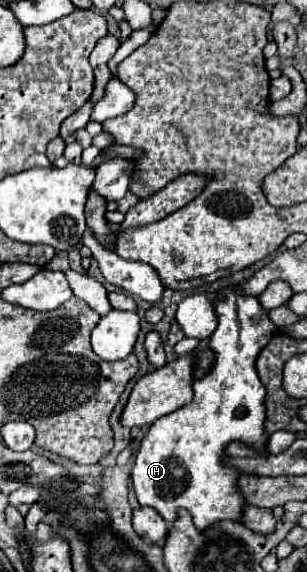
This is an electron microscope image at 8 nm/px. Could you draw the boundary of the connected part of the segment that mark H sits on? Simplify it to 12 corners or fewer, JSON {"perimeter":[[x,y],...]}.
{"perimeter":[[220,290],[212,372],[140,442],[140,506],[242,520],[228,444],[268,456],[256,356],[277,332]]}

